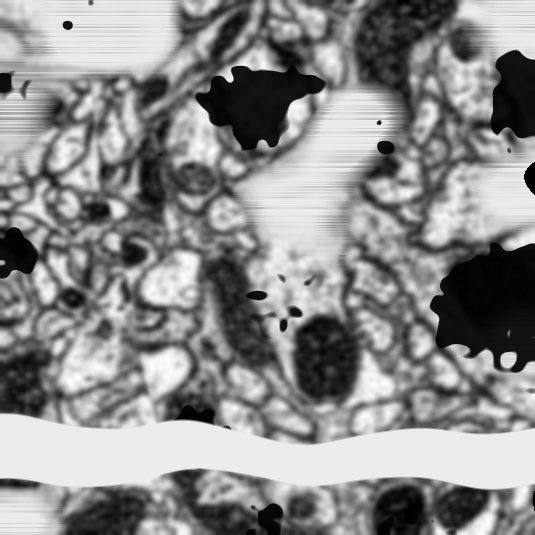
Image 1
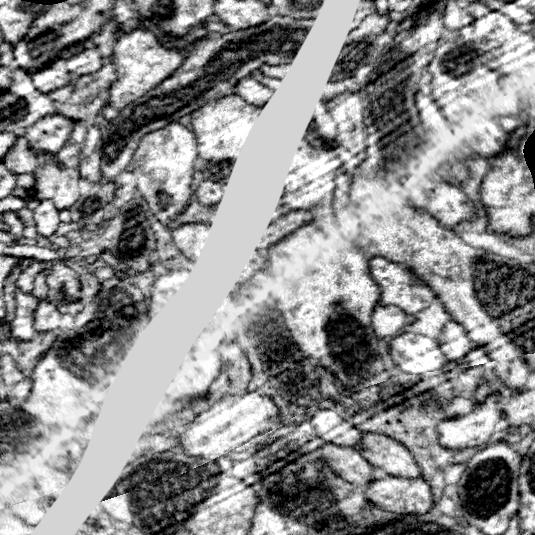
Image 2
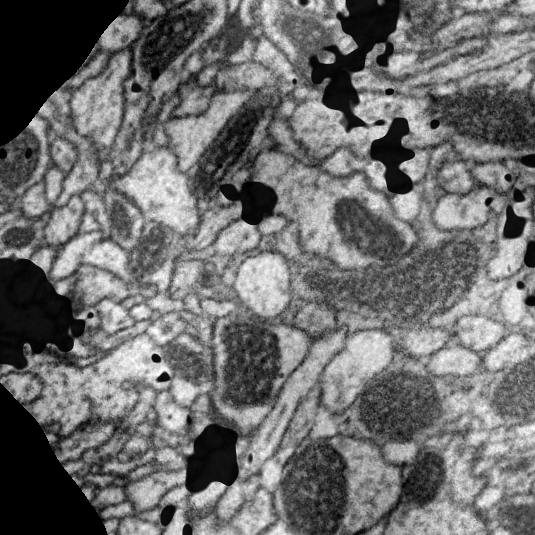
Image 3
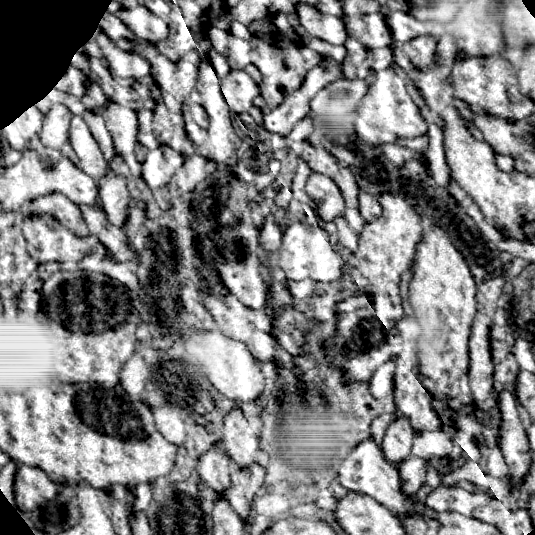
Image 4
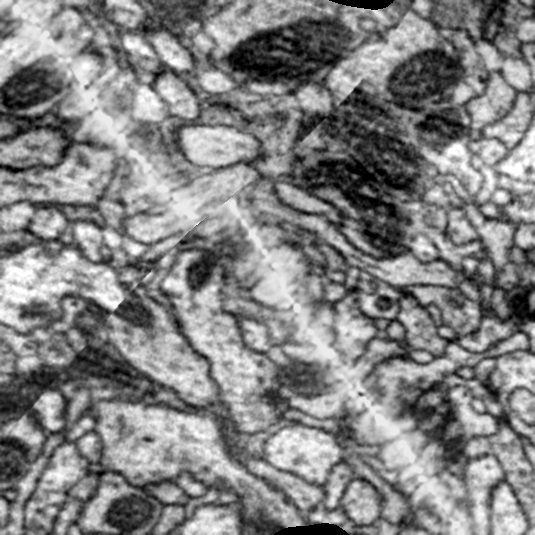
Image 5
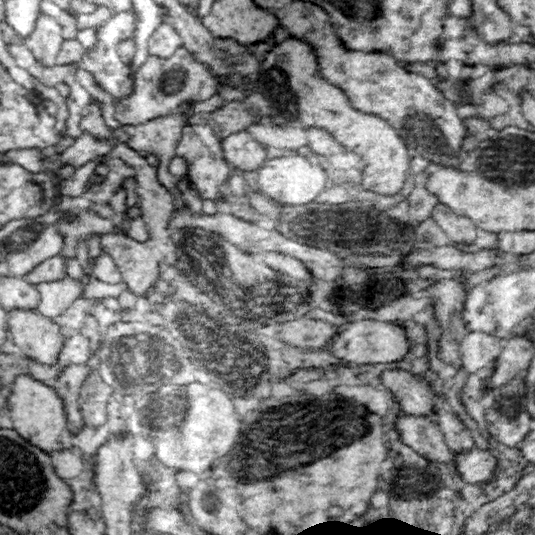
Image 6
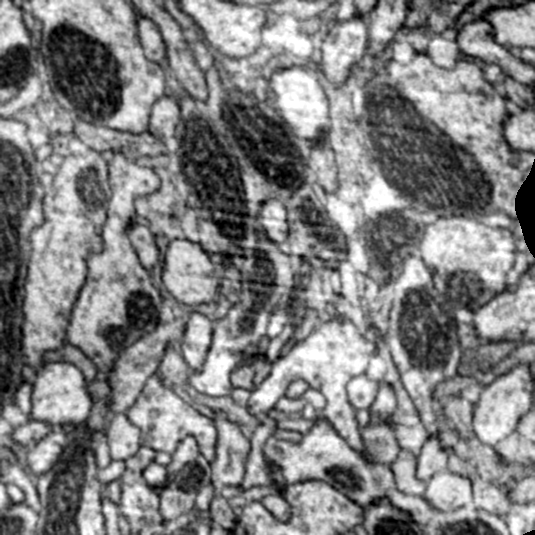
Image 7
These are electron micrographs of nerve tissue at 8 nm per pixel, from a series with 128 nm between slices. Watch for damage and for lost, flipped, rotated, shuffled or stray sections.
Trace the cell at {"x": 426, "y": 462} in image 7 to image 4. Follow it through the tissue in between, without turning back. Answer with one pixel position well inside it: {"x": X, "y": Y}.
{"x": 29, "y": 180}

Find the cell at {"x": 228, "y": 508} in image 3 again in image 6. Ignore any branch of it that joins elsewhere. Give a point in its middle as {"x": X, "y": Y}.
{"x": 69, "y": 386}

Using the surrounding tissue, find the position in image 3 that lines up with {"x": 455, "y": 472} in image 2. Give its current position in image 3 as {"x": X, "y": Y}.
{"x": 517, "y": 310}

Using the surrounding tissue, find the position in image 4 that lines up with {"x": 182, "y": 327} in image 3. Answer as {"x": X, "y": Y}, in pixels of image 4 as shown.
{"x": 254, "y": 173}

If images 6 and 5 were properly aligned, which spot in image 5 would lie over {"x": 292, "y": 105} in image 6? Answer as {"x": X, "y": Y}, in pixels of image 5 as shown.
{"x": 267, "y": 372}

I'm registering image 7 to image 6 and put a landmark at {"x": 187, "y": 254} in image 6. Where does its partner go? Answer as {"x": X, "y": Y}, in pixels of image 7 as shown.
{"x": 309, "y": 334}

